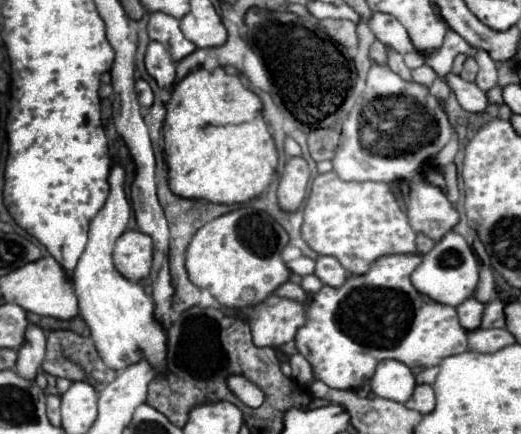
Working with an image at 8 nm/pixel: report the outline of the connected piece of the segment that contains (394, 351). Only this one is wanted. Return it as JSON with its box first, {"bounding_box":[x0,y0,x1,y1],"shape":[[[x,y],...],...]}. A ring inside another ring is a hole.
{"bounding_box":[295,254,469,390],"shape":[[[417,254],[381,256],[363,276],[349,276],[343,286],[323,286],[317,294],[311,296],[311,302],[307,306],[307,324],[295,334],[295,346],[299,354],[303,354],[313,366],[315,380],[325,382],[331,388],[357,390],[371,380],[375,366],[381,360],[395,358],[409,368],[429,368],[439,366],[441,360],[447,356],[469,350],[467,330],[461,328],[457,310],[453,306],[439,304],[413,288],[409,274],[419,264],[421,256]]]}

